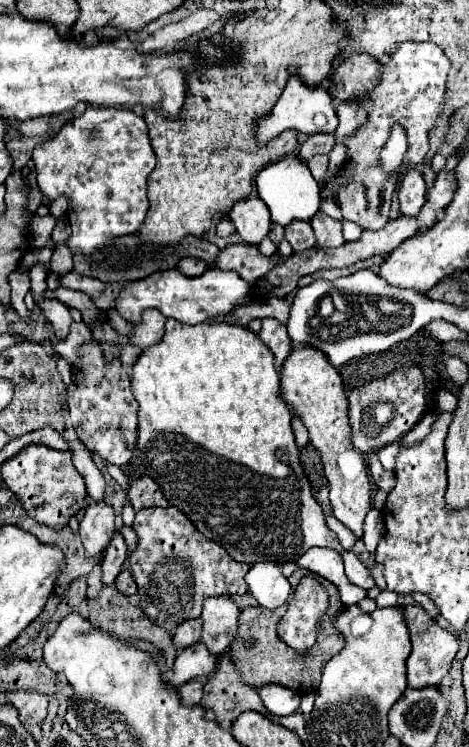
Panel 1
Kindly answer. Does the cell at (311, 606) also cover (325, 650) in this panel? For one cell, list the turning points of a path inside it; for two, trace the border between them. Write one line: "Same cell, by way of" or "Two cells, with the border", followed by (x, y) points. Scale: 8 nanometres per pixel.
Two cells, with the border (297, 652), (301, 655), (311, 651), (311, 648), (317, 643), (320, 623), (324, 613), (327, 613), (330, 604), (329, 593), (325, 586)

